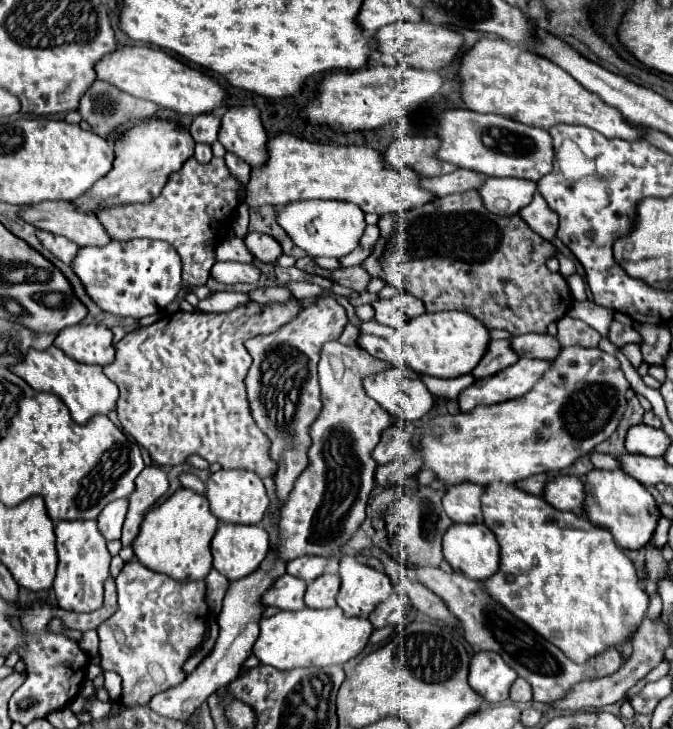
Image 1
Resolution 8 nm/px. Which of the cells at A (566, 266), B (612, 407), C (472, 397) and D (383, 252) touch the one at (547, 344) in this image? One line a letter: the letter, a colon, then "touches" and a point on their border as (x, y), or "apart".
A: apart
B: touches (556, 356)
C: touches (536, 358)
D: touches (529, 332)

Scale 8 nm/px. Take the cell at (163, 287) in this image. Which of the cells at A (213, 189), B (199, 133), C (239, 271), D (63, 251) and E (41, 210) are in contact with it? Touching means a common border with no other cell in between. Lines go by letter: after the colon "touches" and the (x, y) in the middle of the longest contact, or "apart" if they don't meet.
A: touches (165, 242)
B: apart
C: apart
D: touches (75, 256)
E: touches (96, 245)

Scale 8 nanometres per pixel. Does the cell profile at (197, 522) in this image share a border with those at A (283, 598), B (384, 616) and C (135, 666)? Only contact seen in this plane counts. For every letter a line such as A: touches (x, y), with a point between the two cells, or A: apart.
A: apart
B: apart
C: touches (166, 574)

